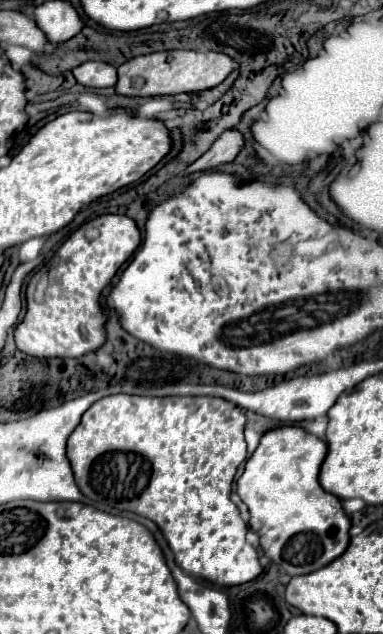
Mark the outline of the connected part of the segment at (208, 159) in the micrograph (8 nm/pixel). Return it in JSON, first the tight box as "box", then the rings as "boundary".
{"box":[187,128,245,172],"boundary":[[[229,128],[213,142],[213,146],[199,160],[195,160],[187,168],[187,172],[211,170],[211,168],[217,168],[225,162],[231,162],[241,152],[243,144],[245,144],[245,136],[237,128]]]}

